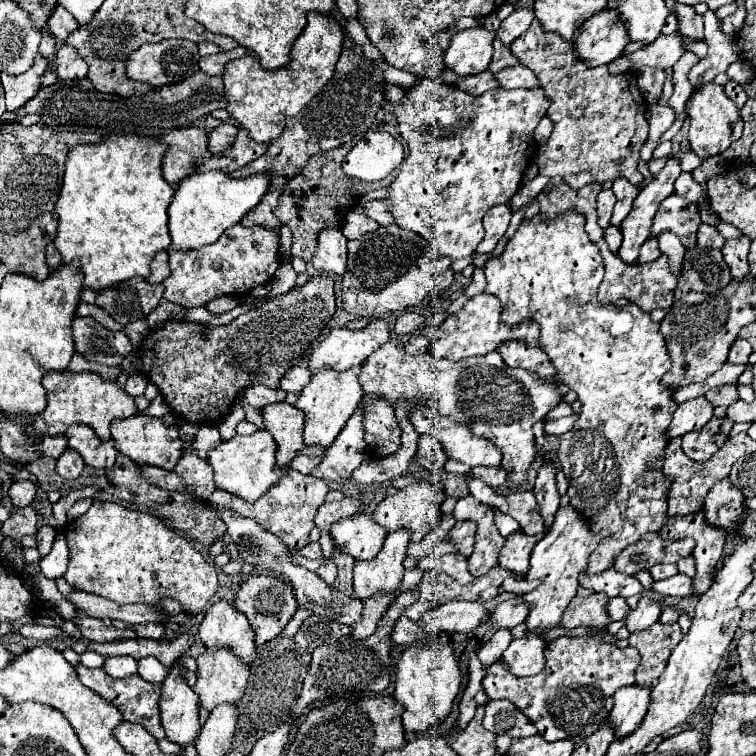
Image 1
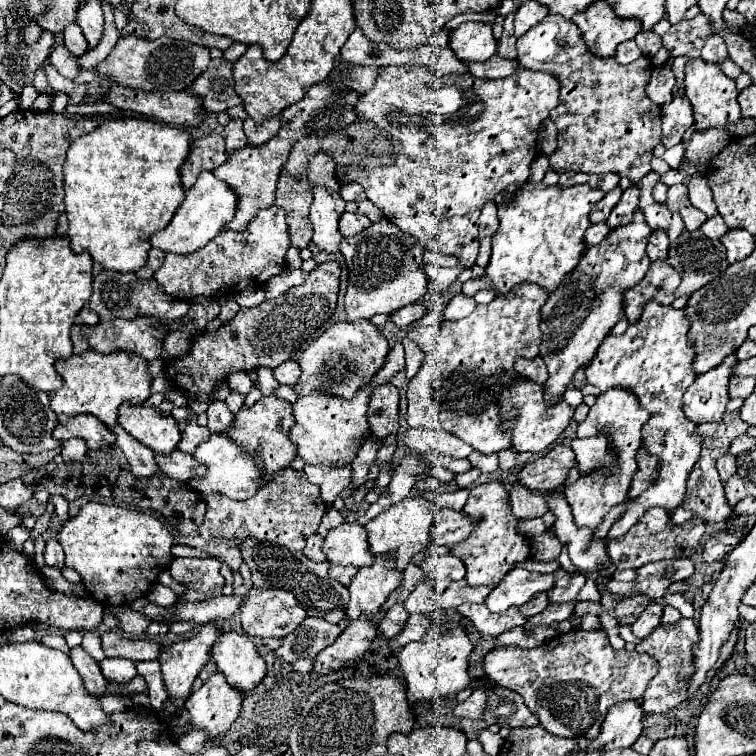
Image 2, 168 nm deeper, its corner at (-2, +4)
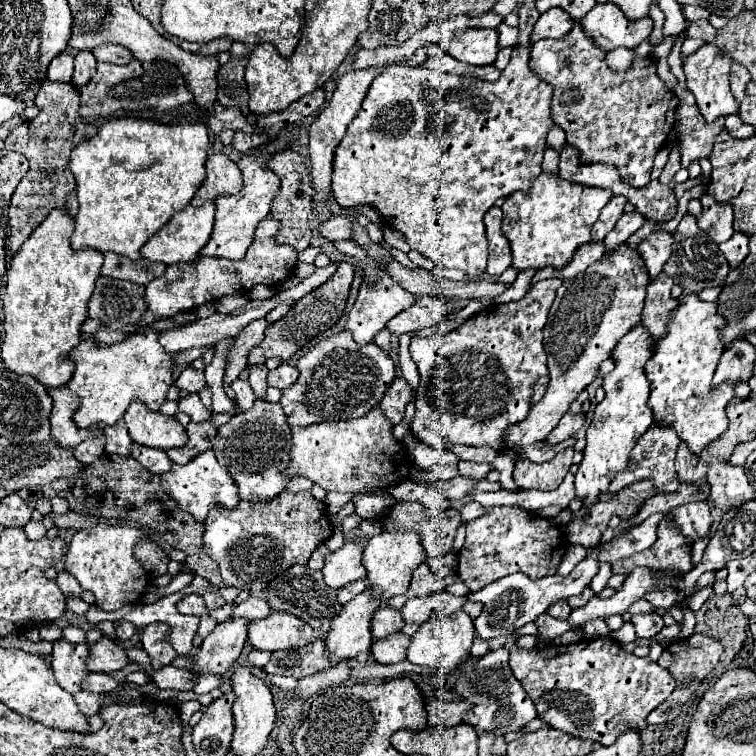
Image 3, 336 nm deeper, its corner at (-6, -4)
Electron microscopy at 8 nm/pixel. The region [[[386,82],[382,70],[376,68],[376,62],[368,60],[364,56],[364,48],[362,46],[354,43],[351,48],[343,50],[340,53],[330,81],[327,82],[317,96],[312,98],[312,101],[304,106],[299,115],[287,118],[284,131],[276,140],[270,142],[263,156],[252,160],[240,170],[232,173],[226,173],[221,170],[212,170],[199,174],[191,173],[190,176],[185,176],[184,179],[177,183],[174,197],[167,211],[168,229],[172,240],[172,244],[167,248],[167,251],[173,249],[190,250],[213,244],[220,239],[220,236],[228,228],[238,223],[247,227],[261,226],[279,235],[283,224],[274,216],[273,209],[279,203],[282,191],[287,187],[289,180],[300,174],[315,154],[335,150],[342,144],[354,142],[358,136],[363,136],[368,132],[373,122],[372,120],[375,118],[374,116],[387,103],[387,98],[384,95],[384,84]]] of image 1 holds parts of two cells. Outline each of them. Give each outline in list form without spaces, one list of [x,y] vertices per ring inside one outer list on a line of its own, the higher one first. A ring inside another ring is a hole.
[[[354,43],[351,48],[343,50],[330,81],[304,106],[299,115],[287,118],[284,131],[276,140],[270,142],[265,154],[240,170],[229,173],[230,177],[235,178],[244,178],[258,172],[275,173],[275,180],[272,180],[271,188],[260,201],[259,207],[248,212],[239,224],[247,227],[261,226],[279,235],[283,224],[274,216],[273,209],[279,203],[282,191],[287,187],[289,180],[300,174],[315,154],[335,150],[342,144],[354,142],[358,136],[368,132],[374,116],[387,103],[384,95],[386,82],[382,70],[376,68],[376,62],[364,56],[362,46]]]
[[[221,170],[185,176],[175,186],[175,194],[167,211],[172,240],[167,251],[190,250],[217,242],[228,228],[240,223],[248,212],[259,207],[271,188],[272,180],[275,180],[275,173],[268,171],[244,178],[230,177],[229,173]]]

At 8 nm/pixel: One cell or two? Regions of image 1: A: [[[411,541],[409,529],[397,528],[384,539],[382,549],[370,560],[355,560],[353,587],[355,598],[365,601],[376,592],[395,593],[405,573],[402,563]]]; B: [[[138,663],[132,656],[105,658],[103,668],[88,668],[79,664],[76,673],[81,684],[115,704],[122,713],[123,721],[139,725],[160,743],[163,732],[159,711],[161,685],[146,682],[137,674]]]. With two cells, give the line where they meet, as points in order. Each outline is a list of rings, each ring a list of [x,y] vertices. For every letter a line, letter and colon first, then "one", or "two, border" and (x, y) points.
A: one
B: two, border (102, 668), (113, 677), (123, 677), (129, 673), (136, 673)

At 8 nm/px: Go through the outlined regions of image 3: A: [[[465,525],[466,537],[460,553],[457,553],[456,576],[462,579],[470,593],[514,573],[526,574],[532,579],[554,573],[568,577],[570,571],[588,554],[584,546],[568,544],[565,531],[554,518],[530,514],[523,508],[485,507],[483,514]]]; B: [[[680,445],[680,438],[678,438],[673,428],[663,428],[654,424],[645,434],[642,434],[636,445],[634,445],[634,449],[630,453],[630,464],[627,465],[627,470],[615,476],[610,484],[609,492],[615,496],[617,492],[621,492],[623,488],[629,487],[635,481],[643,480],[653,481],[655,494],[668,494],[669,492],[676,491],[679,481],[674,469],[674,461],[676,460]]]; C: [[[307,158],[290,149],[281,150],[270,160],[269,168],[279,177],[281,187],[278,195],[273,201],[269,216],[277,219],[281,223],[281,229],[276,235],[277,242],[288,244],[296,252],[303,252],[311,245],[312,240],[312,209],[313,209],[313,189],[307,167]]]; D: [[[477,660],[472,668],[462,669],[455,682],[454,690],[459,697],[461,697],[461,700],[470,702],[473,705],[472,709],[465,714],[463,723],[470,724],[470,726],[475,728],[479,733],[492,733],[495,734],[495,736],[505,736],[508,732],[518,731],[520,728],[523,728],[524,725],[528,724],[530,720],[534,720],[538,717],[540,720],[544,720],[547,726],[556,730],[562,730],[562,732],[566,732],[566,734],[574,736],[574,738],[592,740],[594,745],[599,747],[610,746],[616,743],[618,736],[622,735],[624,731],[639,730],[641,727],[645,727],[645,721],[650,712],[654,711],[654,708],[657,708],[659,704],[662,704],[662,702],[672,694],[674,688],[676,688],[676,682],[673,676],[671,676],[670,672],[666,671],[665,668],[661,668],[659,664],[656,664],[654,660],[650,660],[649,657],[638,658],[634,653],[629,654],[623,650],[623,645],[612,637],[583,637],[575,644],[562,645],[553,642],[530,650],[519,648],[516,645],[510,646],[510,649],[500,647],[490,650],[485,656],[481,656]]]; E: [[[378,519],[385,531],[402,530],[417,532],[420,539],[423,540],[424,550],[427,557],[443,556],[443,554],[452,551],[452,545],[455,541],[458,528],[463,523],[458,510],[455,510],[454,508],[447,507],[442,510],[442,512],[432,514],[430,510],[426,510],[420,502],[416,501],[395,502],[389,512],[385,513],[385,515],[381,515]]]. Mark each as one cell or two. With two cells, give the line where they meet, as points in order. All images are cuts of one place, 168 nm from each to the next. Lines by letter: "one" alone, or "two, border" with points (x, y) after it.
A: two, border (567, 543), (565, 545), (565, 552), (556, 568), (557, 572)
B: one
C: one
D: two, border (509, 649), (509, 669), (533, 702), (537, 716)
E: one

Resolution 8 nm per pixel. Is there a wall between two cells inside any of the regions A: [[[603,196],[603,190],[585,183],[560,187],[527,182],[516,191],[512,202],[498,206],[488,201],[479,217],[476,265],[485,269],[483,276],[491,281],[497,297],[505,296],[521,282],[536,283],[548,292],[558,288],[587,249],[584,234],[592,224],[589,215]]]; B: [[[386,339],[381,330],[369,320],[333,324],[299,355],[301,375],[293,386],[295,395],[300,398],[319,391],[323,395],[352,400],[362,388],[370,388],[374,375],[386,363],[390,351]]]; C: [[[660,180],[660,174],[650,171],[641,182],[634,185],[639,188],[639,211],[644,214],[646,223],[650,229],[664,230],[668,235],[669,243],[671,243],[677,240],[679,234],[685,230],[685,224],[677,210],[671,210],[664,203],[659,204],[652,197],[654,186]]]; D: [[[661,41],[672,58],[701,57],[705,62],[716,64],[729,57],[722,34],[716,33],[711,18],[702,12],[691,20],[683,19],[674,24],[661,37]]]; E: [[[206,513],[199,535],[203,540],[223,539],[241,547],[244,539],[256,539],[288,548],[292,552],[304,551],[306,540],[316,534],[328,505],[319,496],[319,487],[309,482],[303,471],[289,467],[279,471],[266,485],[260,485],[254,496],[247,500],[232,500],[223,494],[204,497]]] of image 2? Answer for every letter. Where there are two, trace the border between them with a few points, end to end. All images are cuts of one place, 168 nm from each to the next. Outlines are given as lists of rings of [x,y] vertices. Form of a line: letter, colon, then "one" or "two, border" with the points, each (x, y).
A: two, border (497, 205), (498, 225), (491, 236), (491, 252), (485, 269)
B: one
C: one
D: two, border (716, 33), (710, 35), (704, 41), (700, 50), (701, 56)
E: one

